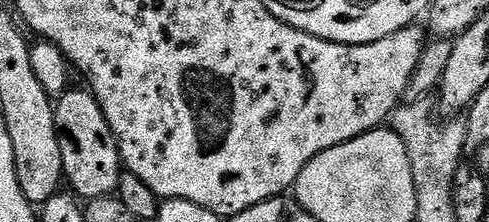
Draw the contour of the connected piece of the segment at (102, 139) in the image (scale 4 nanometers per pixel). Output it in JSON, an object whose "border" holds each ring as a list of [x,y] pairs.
{"border":[[[72,87],[63,93],[54,101],[55,125],[57,126],[57,134],[61,142],[61,162],[63,163],[63,175],[66,183],[71,186],[74,195],[84,198],[88,201],[100,200],[102,196],[112,195],[119,187],[119,180],[124,174],[125,165],[122,156],[119,155],[119,143],[115,141],[113,130],[109,126],[109,122],[105,118],[105,114],[101,110],[101,106],[97,102],[97,98],[92,96],[90,91],[84,90],[82,87]]]}

